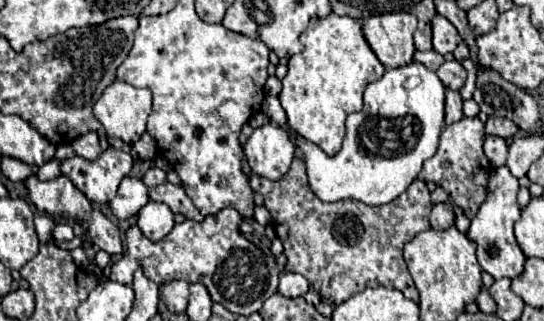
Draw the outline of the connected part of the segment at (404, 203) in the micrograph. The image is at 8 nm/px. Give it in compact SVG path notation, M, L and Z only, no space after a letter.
M294 158L290 164L290 170L280 180L264 180L262 176L252 174L250 186L254 192L260 192L264 196L264 206L274 218L274 230L276 236L284 244L284 254L288 258L286 270L302 274L310 286L322 296L322 300L328 300L332 304L342 304L356 292L362 292L364 288L396 288L406 290L412 286L412 276L406 268L406 262L402 258L402 248L406 242L410 242L418 232L424 232L430 228L428 216L432 210L430 192L422 180L414 180L406 192L402 192L396 200L384 204L384 206L368 206L358 200L340 200L326 204L320 198L314 196L314 192L308 186L306 178L306 166L300 158Z

